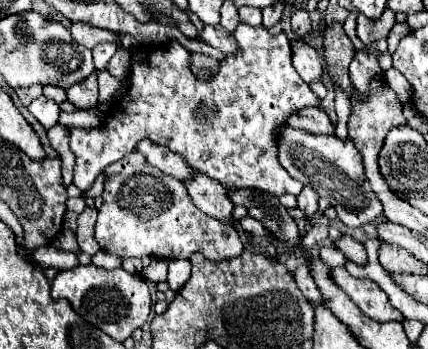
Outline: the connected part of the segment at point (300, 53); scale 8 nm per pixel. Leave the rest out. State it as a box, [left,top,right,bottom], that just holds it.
[290,39,324,83]

